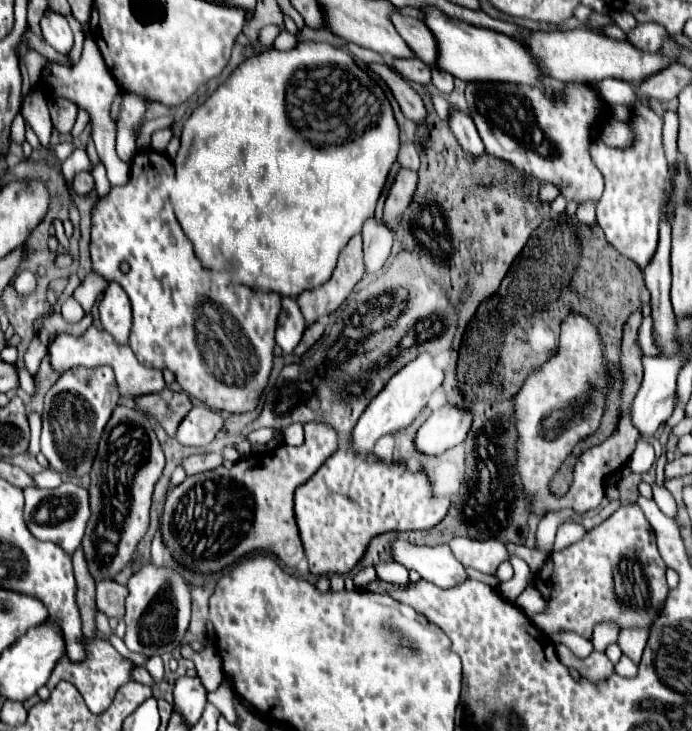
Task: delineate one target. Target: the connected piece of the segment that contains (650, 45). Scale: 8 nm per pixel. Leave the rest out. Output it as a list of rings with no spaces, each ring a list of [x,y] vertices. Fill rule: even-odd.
[[[638,24],[638,28],[634,28],[628,34],[628,40],[636,48],[642,48],[644,52],[658,52],[664,36],[666,36],[666,30],[660,24]]]

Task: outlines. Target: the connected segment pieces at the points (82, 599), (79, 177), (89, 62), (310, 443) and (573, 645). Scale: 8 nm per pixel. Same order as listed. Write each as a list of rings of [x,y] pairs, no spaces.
[[[78,548],[78,552],[72,554],[72,562],[74,562],[74,574],[76,574],[76,582],[78,582],[78,608],[80,608],[80,616],[82,616],[82,634],[86,638],[94,638],[96,636],[96,624],[94,624],[94,580],[88,574],[88,566],[82,554],[82,548]]]
[[[80,172],[74,176],[72,180],[72,186],[78,194],[88,194],[92,188],[94,188],[94,182],[92,182],[92,174],[90,172]]]
[[[86,38],[86,40],[84,40],[82,56],[80,56],[78,64],[74,64],[74,66],[64,66],[64,64],[48,62],[48,64],[42,68],[42,82],[44,82],[44,80],[46,80],[46,86],[48,86],[50,94],[68,98],[68,100],[72,100],[78,108],[82,108],[82,110],[88,112],[90,124],[92,124],[92,140],[94,140],[94,144],[96,144],[96,150],[98,150],[100,160],[106,164],[110,184],[112,184],[112,186],[122,186],[122,184],[126,184],[126,182],[128,182],[128,176],[130,176],[130,165],[122,162],[122,160],[116,156],[114,142],[116,142],[116,130],[118,130],[118,128],[116,128],[116,120],[114,120],[112,114],[110,114],[112,102],[114,102],[114,98],[120,94],[120,88],[118,88],[114,76],[110,74],[110,70],[106,68],[106,62],[102,60],[102,54],[98,52],[94,40],[92,40],[92,38]]]
[[[318,422],[304,424],[306,440],[302,446],[278,446],[272,454],[258,454],[252,458],[242,458],[238,464],[234,464],[230,470],[224,466],[188,476],[182,484],[174,486],[162,504],[162,516],[160,516],[160,534],[164,540],[166,550],[172,554],[172,558],[196,574],[212,574],[220,572],[226,566],[232,566],[238,558],[252,554],[252,552],[268,552],[276,554],[284,564],[294,568],[302,558],[302,542],[298,536],[296,520],[294,520],[294,490],[304,484],[338,448],[338,434],[334,428]]]
[[[560,632],[558,636],[554,636],[554,642],[568,646],[568,648],[570,648],[576,656],[580,656],[580,658],[584,658],[584,656],[588,656],[588,654],[592,652],[590,640],[578,636],[578,634],[574,634],[574,632]]]

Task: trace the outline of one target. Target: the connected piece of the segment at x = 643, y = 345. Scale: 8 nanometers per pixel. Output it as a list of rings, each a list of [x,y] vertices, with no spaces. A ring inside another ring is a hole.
[[[650,316],[644,318],[644,322],[638,330],[638,346],[646,356],[658,356],[660,354],[660,348],[654,344],[654,338],[652,338],[652,318]]]

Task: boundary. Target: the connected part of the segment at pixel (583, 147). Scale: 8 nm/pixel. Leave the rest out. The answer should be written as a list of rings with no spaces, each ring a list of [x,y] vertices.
[[[468,82],[466,102],[488,154],[514,164],[526,176],[558,186],[566,200],[584,204],[602,196],[604,180],[588,154],[590,128],[604,124],[602,114],[606,108],[594,88],[572,84],[562,100],[552,100],[538,88],[522,84]]]

